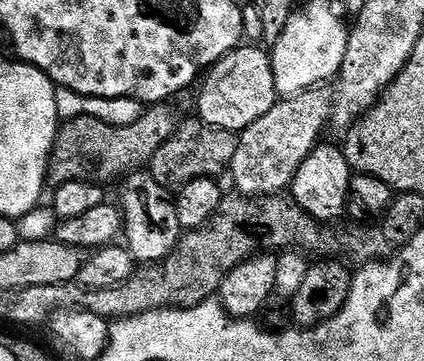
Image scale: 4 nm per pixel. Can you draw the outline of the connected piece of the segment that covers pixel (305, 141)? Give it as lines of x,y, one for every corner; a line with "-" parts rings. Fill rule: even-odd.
317,86
309,88
306,92
299,92
296,96
277,99
270,114
262,114
258,122
254,122
245,132
239,133
232,149
232,162
230,173
232,180
236,183
235,191
239,195
247,196
275,196
283,193
292,183
295,172
298,171
303,160
312,152
320,139
320,131
327,125
330,120
331,108
334,103
334,96
331,91
327,92
327,87

